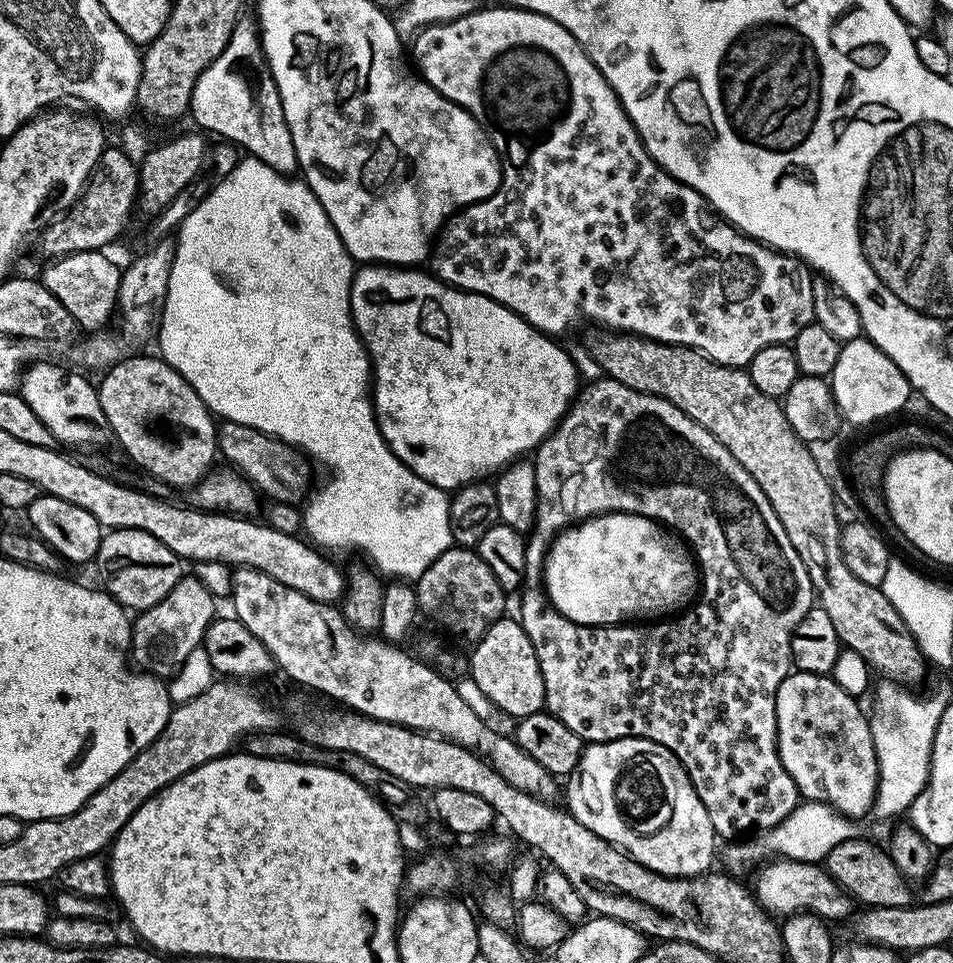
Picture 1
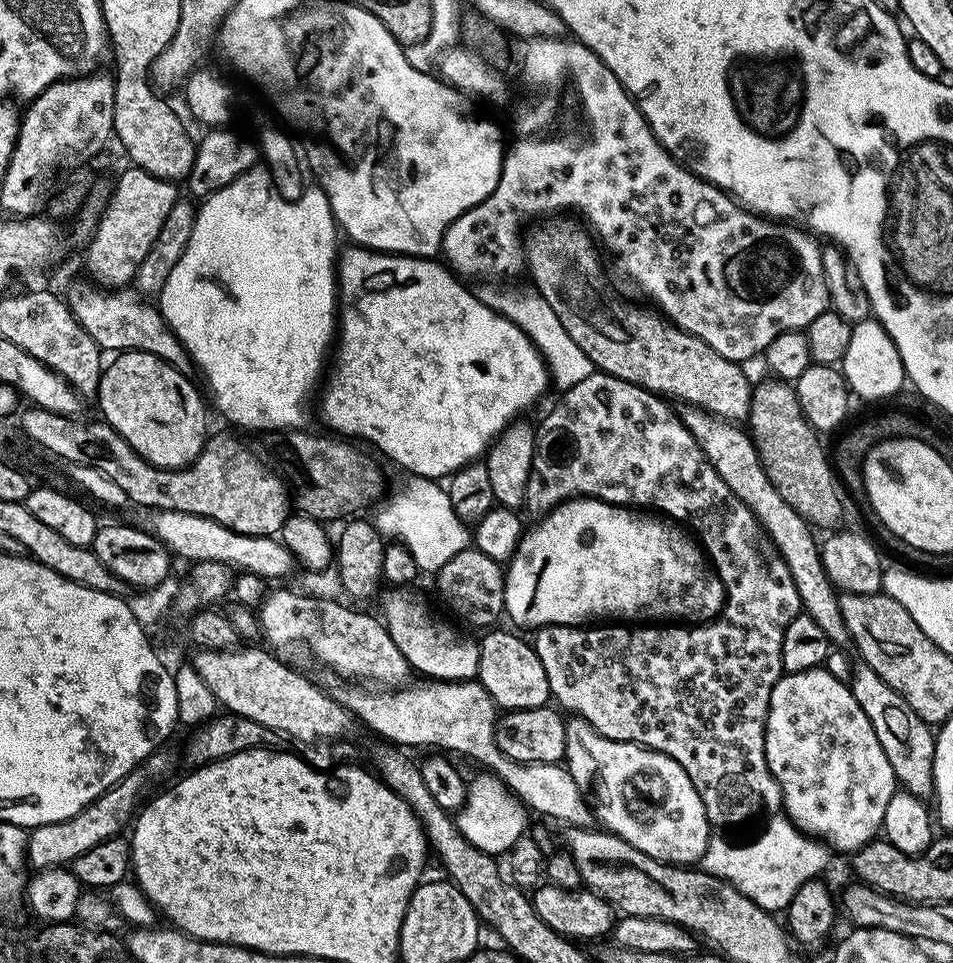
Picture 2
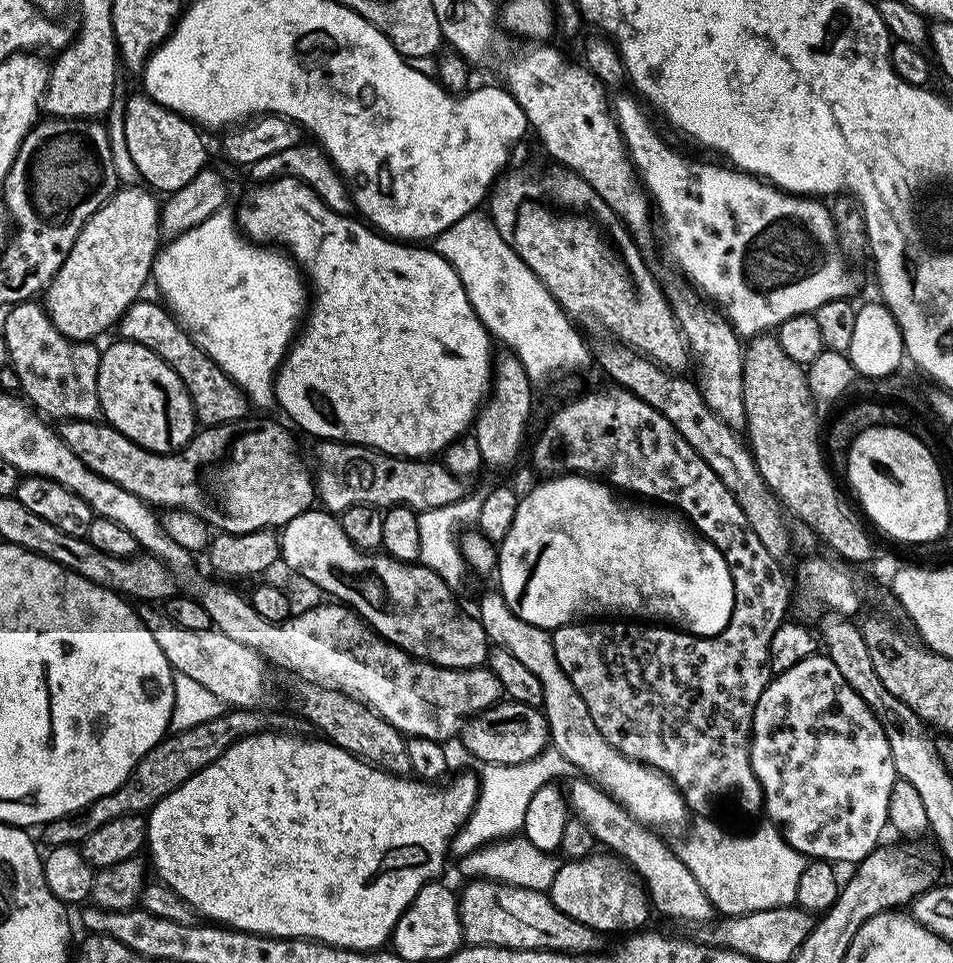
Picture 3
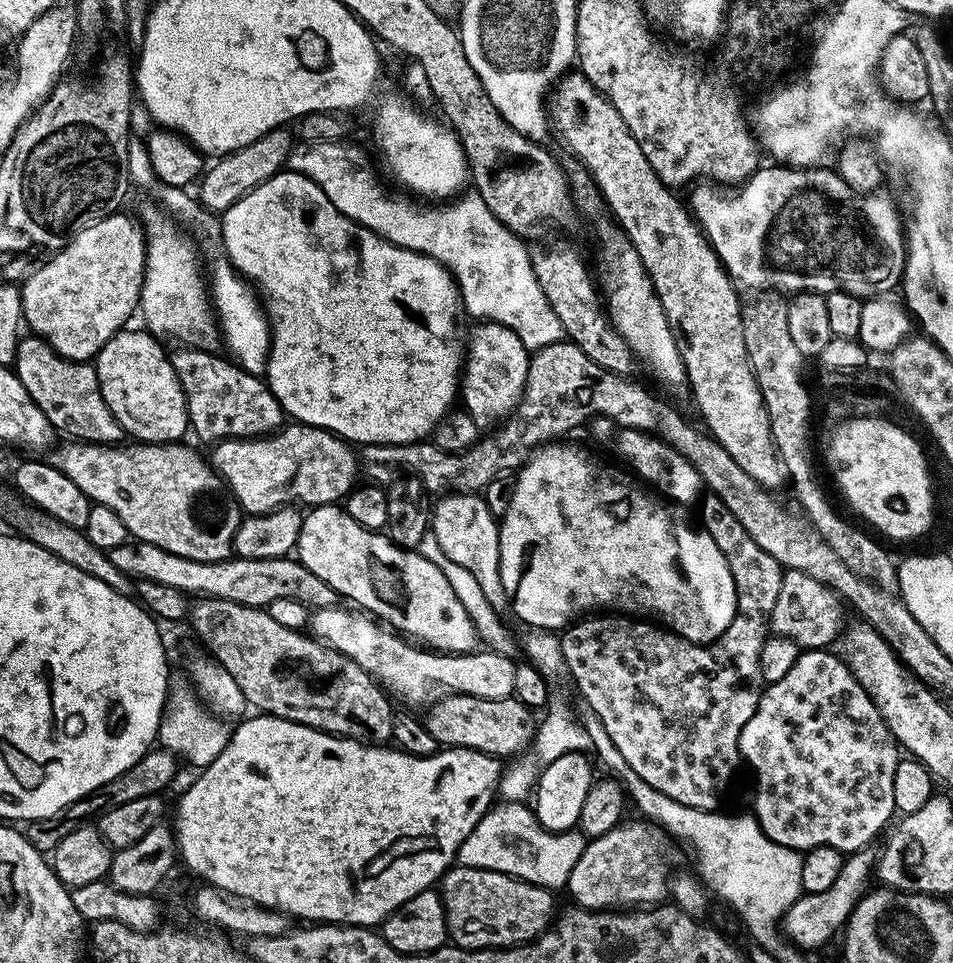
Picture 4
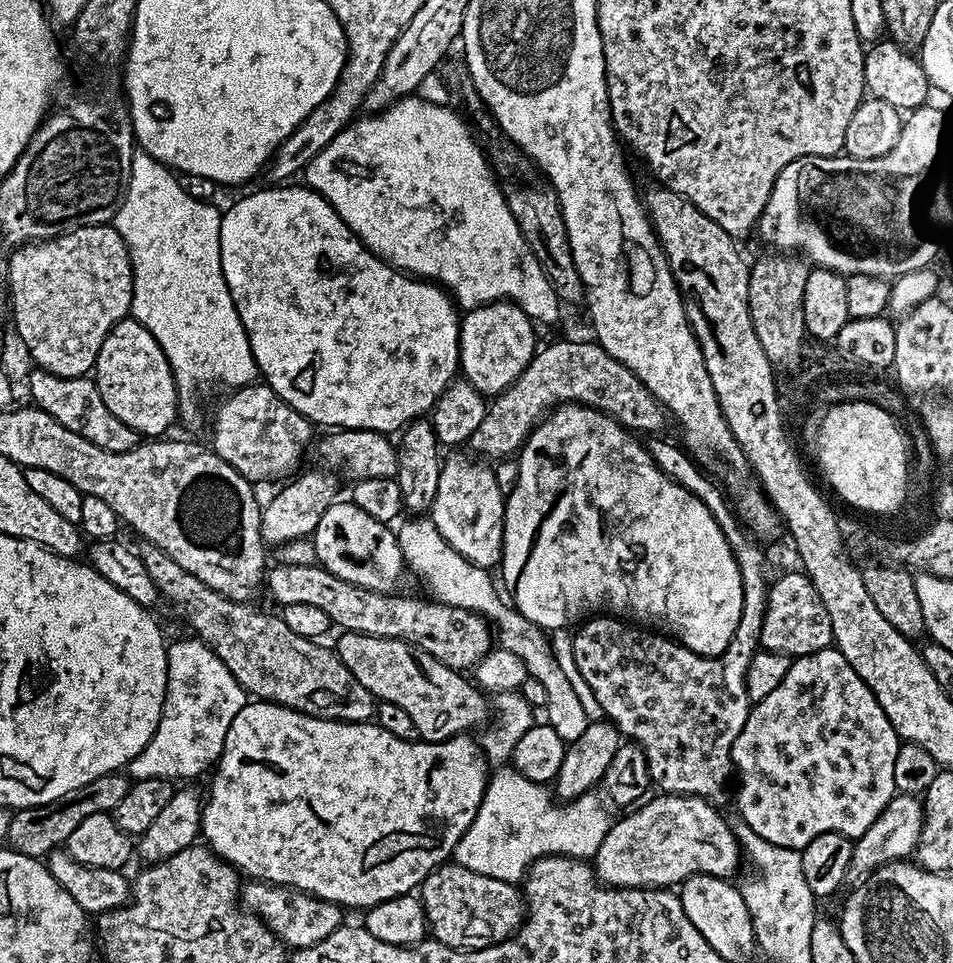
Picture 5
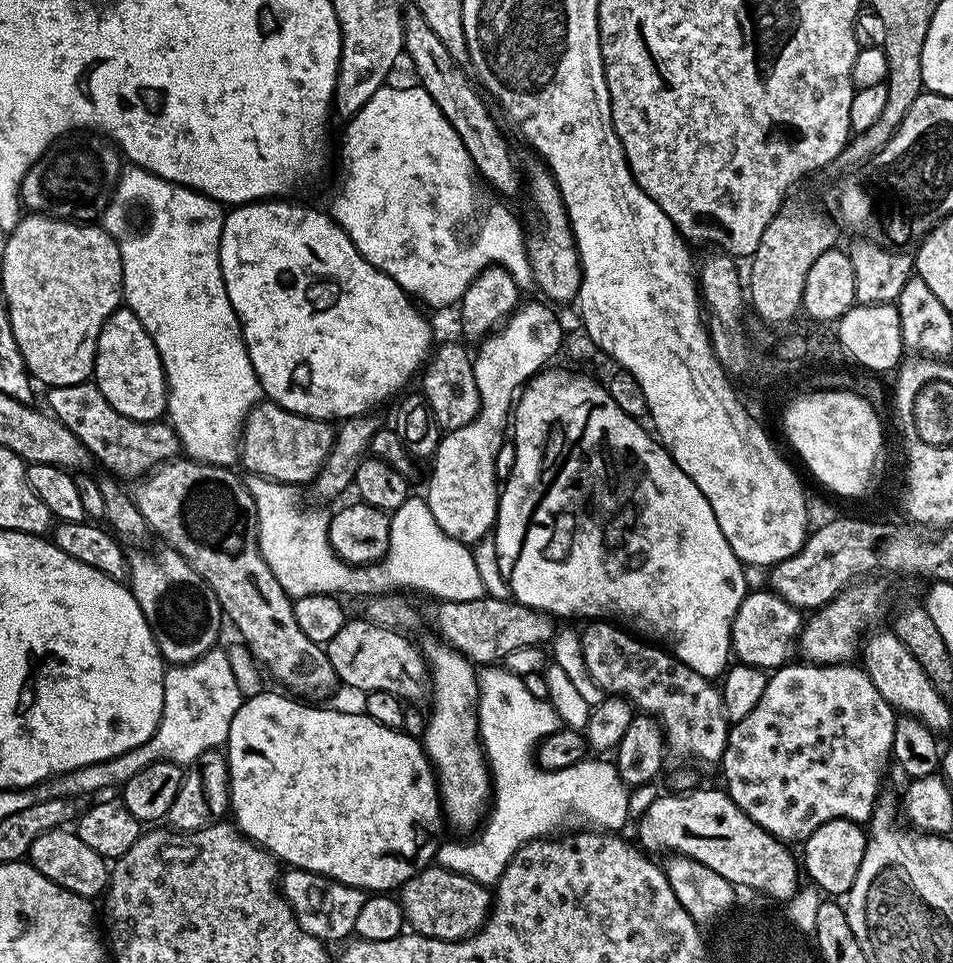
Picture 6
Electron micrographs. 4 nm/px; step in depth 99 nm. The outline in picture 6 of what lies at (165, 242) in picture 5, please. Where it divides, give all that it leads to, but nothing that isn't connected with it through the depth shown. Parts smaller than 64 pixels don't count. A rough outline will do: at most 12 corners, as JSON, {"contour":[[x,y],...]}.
{"contour":[[128,166],[102,227],[185,457],[227,468],[262,389],[225,209]]}

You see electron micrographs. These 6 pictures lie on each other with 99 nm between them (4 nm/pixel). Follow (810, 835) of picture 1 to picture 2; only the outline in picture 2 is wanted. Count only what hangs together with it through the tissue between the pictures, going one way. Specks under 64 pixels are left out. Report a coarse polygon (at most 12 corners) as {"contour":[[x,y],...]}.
{"contour":[[773,815],[749,844],[716,834],[698,864],[780,914],[827,843]]}

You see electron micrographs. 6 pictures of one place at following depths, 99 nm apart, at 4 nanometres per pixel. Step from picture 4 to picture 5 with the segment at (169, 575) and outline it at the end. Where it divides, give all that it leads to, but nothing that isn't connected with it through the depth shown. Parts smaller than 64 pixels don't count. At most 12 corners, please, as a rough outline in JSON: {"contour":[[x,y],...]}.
{"contour":[[277,563],[277,605],[404,640],[457,670],[494,647],[477,612],[366,590],[319,563]]}

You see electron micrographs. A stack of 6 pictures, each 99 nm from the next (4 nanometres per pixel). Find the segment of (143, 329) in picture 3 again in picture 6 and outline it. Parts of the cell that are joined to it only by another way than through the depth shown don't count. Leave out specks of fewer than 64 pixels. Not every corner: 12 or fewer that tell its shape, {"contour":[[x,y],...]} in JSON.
{"contour":[[261,402],[244,420],[244,472],[311,485],[336,442],[327,420]]}

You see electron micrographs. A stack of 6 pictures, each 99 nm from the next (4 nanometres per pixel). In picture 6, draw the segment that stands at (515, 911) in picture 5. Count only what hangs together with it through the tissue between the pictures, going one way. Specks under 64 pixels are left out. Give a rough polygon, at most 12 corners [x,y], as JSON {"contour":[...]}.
{"contour":[[439,866],[399,889],[407,927],[467,940],[492,911],[489,885]]}

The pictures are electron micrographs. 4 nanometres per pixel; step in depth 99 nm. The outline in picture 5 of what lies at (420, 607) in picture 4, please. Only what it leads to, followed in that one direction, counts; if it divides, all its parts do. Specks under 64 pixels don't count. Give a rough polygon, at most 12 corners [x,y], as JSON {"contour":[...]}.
{"contour":[[337,502],[310,537],[321,568],[395,593],[397,533]]}

